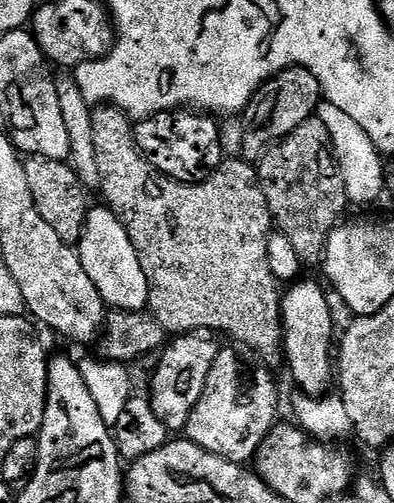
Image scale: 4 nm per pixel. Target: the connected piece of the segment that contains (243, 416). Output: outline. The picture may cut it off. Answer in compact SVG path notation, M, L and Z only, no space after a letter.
M220 348L217 359L213 359L205 391L201 399L197 399L193 415L189 415L185 437L197 443L197 447L213 451L213 455L247 463L258 453L261 443L277 424L275 416L279 413L279 393L267 377L261 378L252 389L246 389L243 386L243 373L239 370L239 357L234 353L236 350L231 349Z

